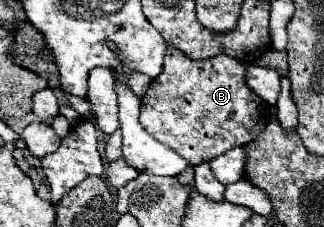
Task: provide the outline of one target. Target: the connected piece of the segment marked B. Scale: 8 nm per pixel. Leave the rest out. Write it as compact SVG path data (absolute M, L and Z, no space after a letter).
M168 47L164 71L142 97L140 125L192 165L210 161L234 145L254 141L270 121L268 103L246 85L246 67L228 55L192 61Z

